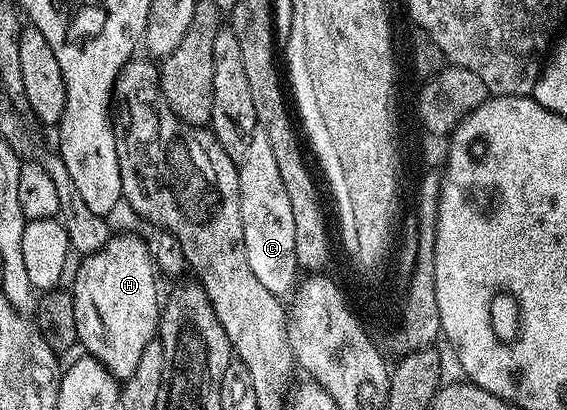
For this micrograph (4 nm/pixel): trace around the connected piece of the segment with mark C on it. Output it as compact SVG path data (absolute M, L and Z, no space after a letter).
M259 128L251 136L247 156L239 159L237 175L247 264L251 264L251 272L255 272L259 284L263 284L267 292L278 296L288 295L299 282L295 256L295 216L291 216L291 200L287 197L287 188L283 188L267 132Z

